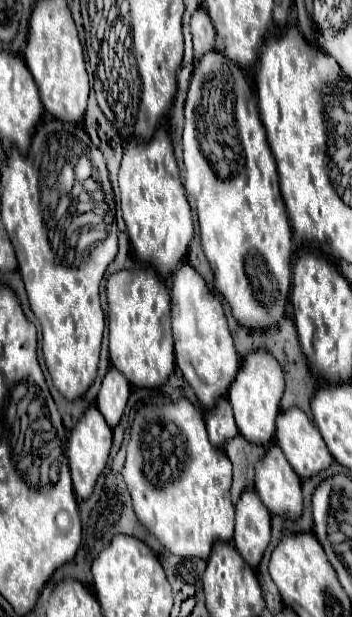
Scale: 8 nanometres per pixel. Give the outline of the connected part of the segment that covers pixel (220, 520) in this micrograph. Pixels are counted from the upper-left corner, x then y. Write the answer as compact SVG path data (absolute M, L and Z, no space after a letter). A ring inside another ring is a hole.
M186 397L168 405L146 405L136 411L126 447L126 463L122 469L124 483L130 491L134 513L140 523L174 555L208 559L214 541L230 541L234 533L234 505L230 499L232 465L224 449L208 441L204 415Z

